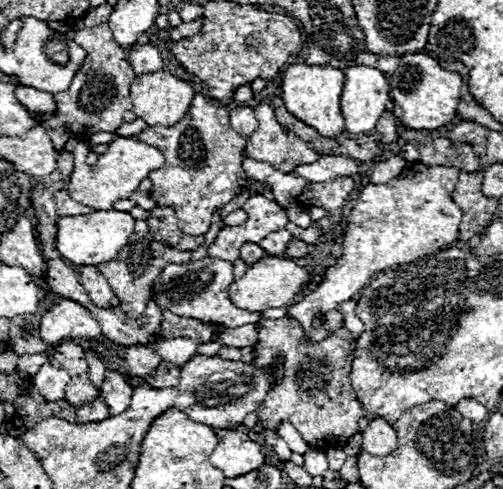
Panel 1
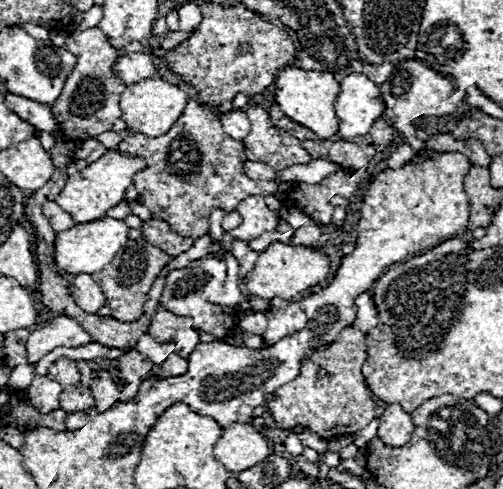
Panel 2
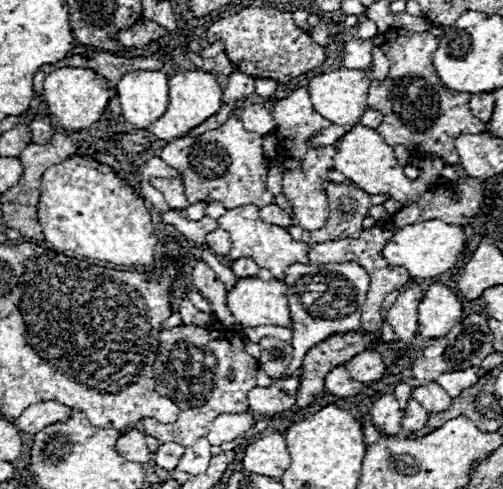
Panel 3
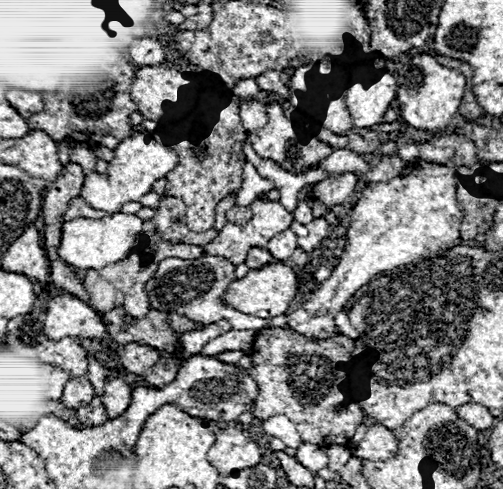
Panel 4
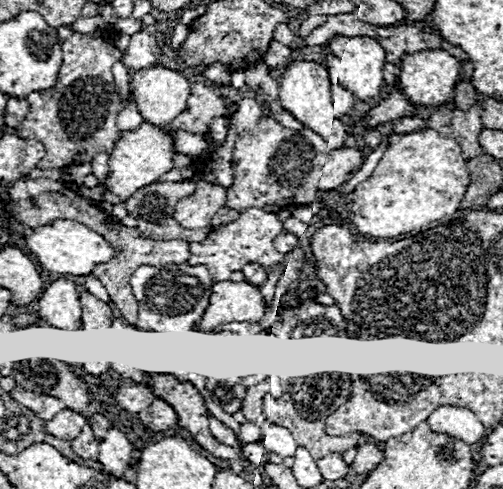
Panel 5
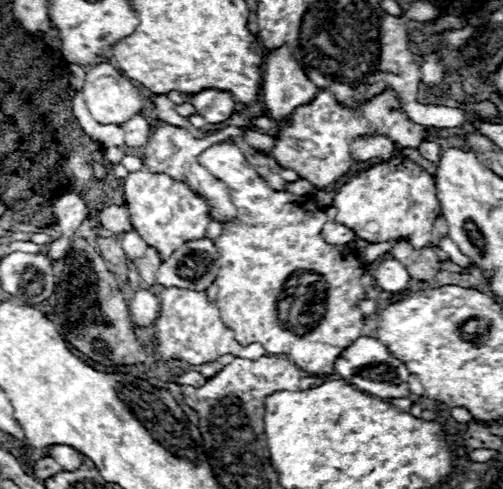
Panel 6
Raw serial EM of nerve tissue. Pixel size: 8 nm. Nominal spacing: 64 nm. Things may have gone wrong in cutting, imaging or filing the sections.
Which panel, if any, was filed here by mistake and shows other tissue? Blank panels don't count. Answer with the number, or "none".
6

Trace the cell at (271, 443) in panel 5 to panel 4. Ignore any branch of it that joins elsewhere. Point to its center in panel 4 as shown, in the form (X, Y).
(279, 427)

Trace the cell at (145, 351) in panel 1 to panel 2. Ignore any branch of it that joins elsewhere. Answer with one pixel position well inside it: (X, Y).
(134, 367)

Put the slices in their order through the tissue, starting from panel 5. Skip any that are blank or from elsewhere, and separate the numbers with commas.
5, 3, 4, 1, 2

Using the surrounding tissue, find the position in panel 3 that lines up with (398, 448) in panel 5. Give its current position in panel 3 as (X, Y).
(106, 441)

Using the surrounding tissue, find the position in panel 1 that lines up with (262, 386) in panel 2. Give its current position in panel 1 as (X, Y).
(256, 393)

